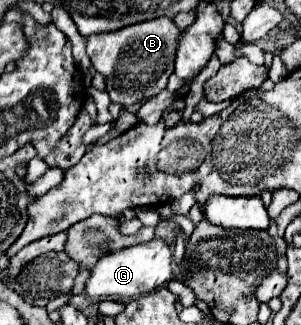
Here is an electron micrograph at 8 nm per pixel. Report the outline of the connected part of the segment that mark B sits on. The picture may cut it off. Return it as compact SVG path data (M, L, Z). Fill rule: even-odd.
M158 16L154 20L130 24L116 32L88 36L88 56L92 66L104 76L110 100L122 108L132 108L160 94L174 72L176 40L180 40L180 32L182 30L174 24L174 18Z

